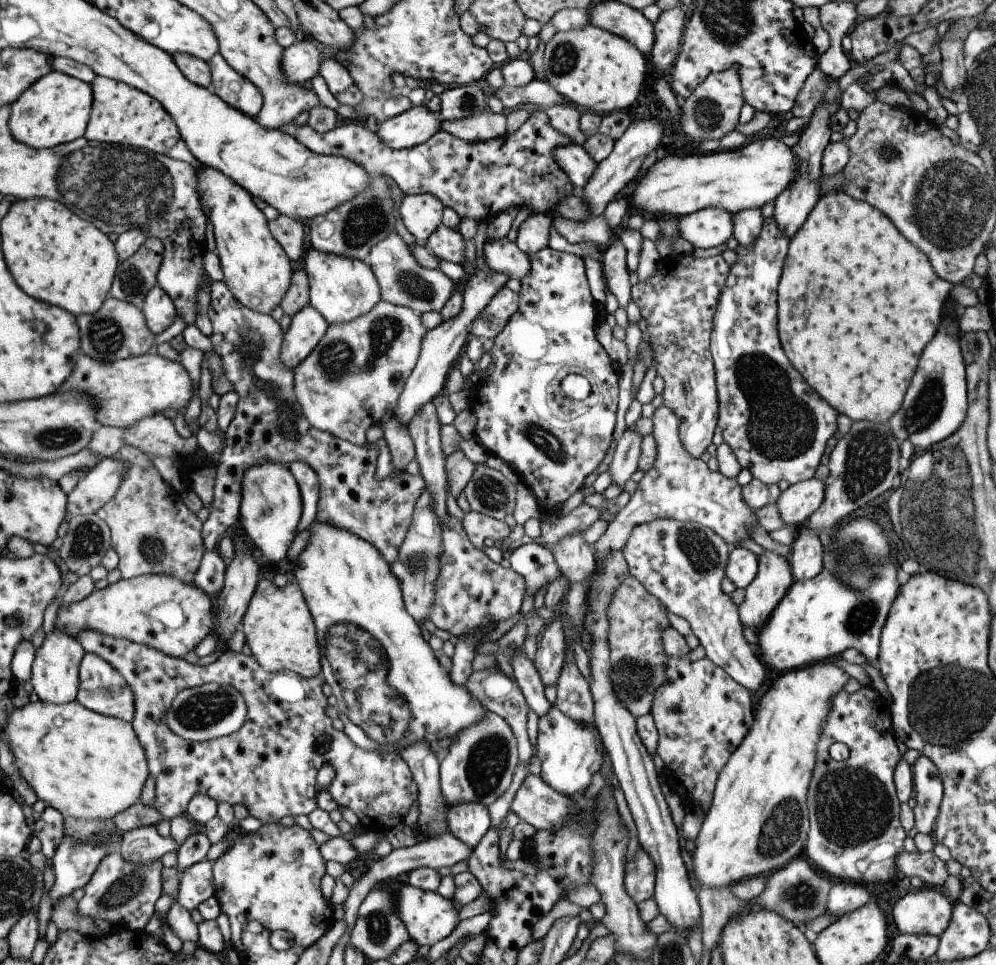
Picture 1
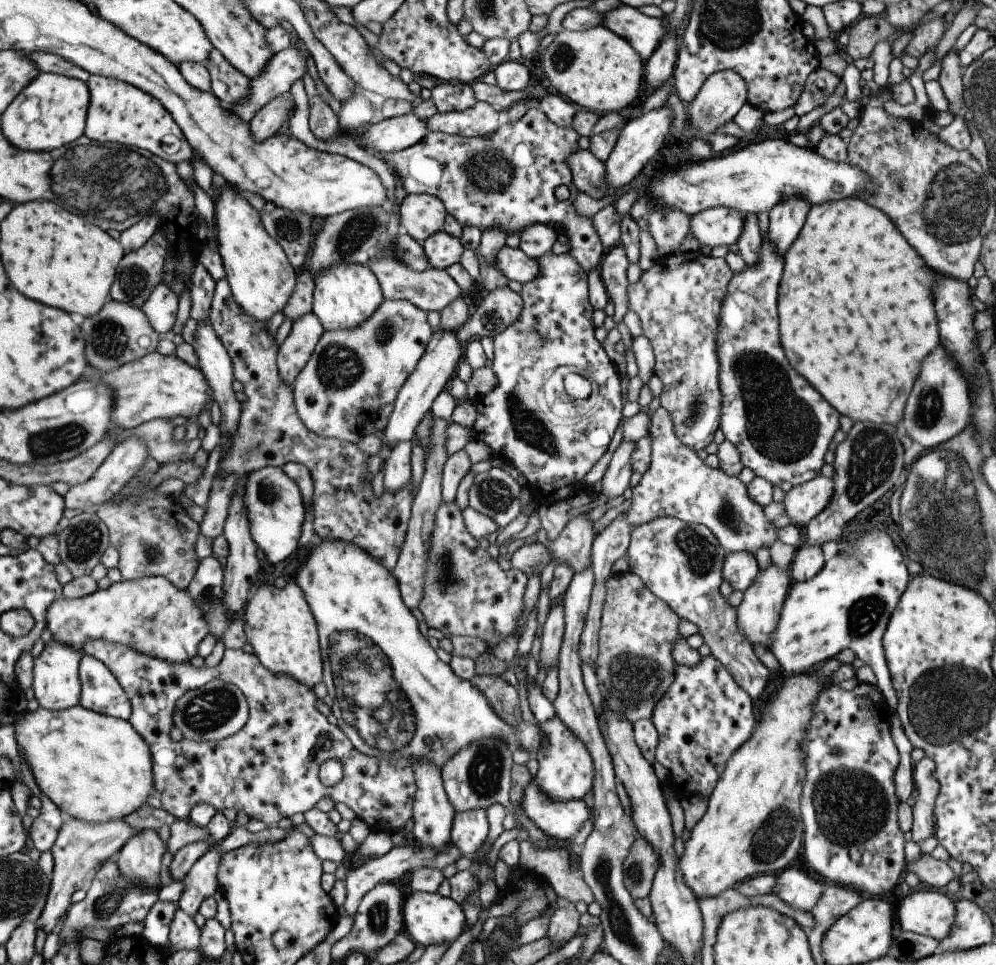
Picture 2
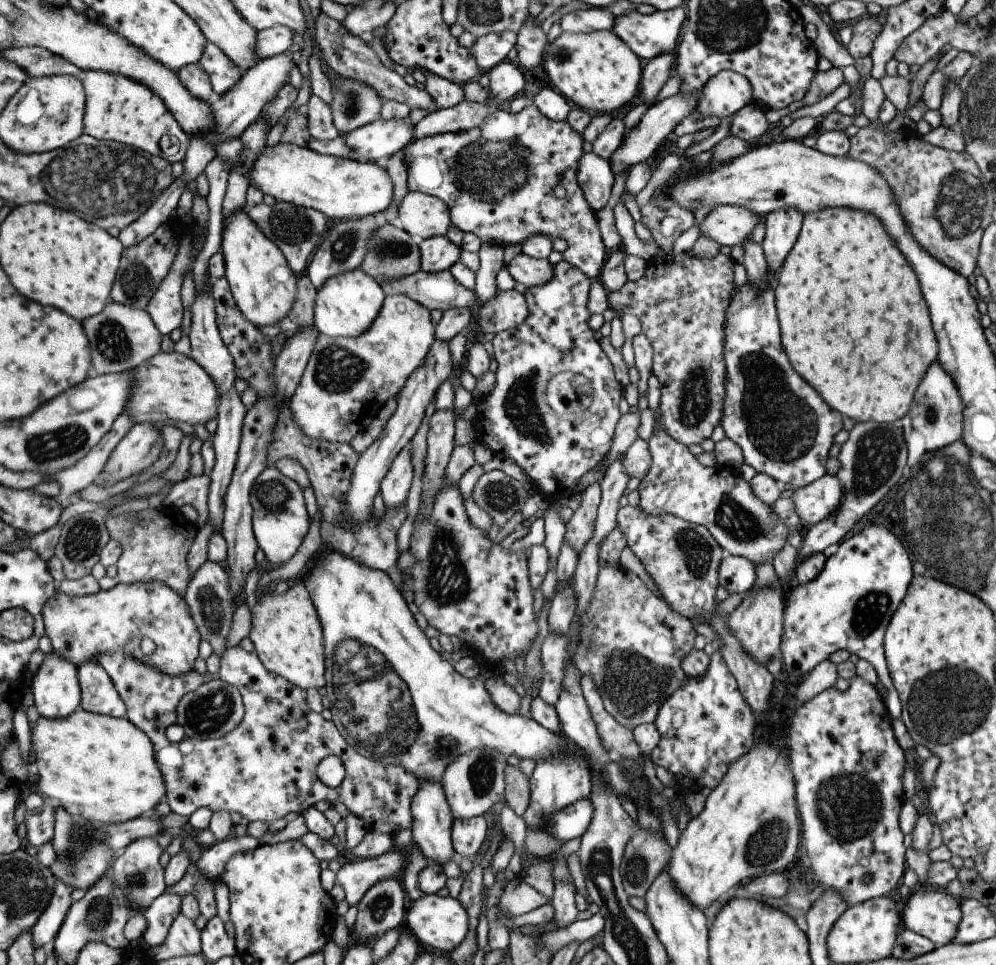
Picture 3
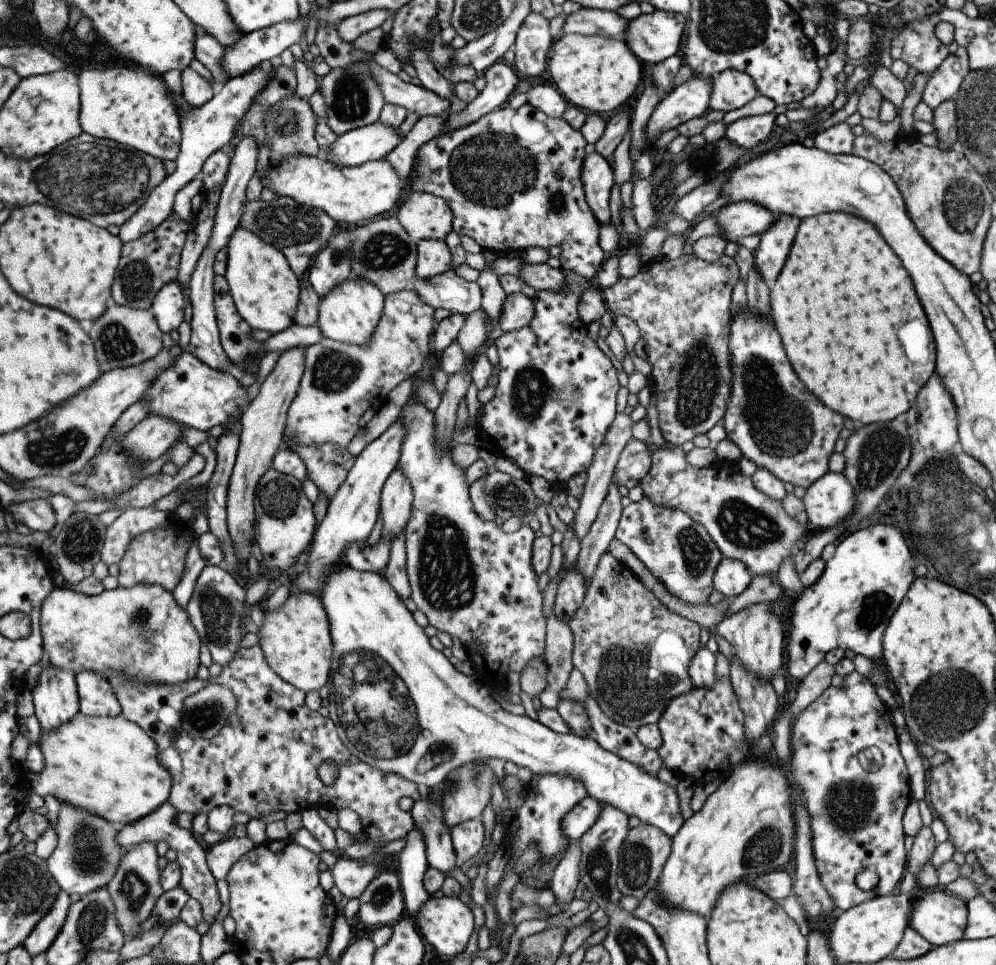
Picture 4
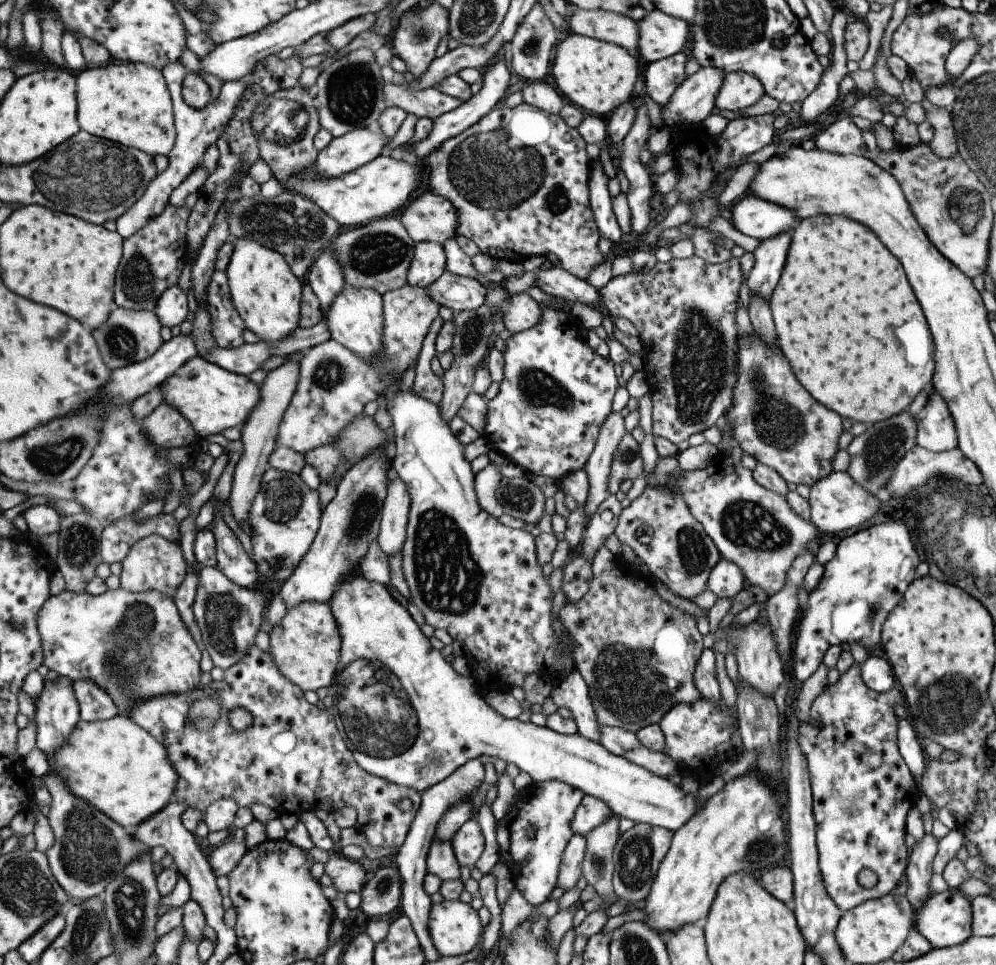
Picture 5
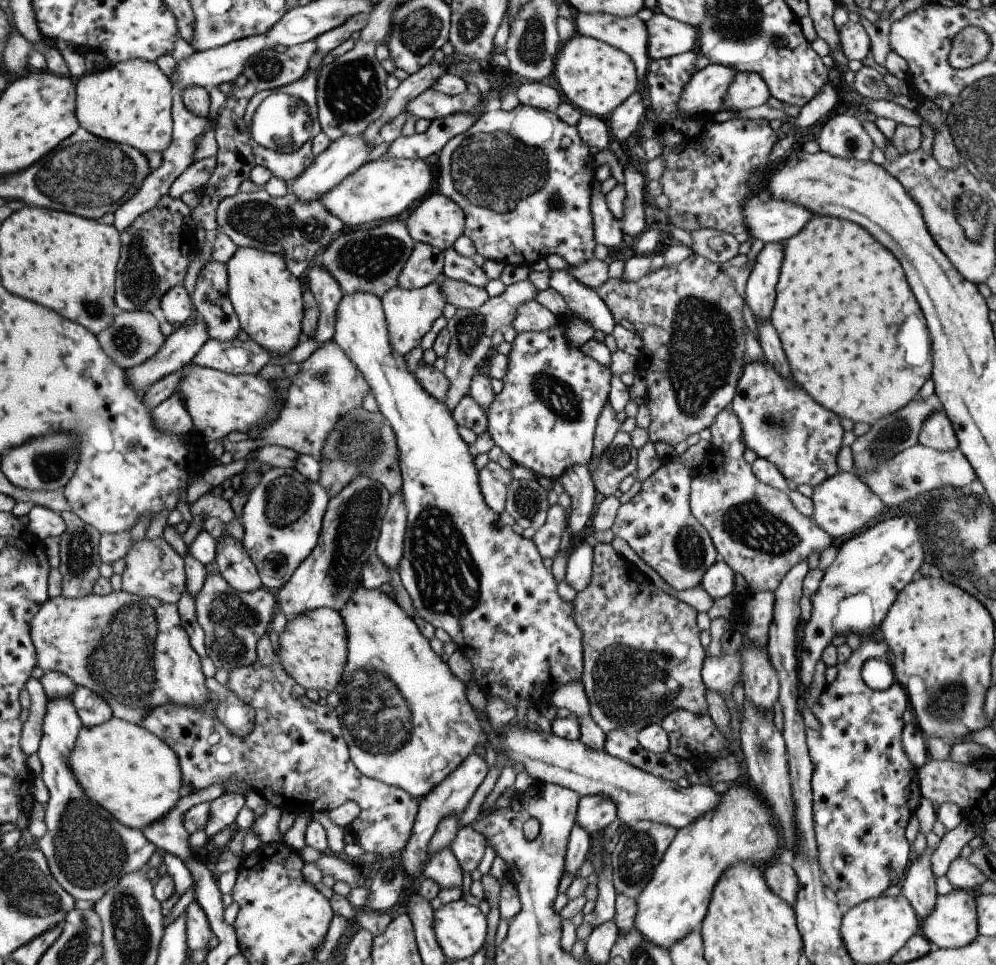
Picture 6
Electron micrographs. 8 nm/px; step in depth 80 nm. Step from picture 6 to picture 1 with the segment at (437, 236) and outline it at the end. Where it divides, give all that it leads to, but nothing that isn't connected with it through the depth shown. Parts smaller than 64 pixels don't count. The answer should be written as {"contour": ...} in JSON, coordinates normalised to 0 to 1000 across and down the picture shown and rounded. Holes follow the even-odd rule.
{"contour":[[[431,200],[406,202],[400,215],[401,226],[418,253],[428,247],[444,231],[445,212]]]}

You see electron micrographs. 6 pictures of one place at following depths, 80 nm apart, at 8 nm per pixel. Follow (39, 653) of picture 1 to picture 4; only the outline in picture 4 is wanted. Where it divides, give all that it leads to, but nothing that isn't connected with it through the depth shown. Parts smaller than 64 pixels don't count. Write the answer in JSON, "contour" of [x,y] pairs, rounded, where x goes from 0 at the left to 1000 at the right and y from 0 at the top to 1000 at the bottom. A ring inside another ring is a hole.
{"contour":[[[50,688],[43,694],[32,721],[41,761],[59,756],[80,742],[80,716],[73,696]]]}

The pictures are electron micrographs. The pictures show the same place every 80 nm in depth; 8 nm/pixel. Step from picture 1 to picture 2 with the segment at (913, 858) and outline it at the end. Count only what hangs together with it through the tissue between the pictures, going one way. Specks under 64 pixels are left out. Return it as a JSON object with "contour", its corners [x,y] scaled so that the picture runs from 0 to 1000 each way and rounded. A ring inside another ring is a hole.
{"contour":[[[931,884],[917,894],[908,893],[908,905],[918,904],[924,914],[933,920],[947,920],[955,911],[957,904],[950,893],[938,890]]]}

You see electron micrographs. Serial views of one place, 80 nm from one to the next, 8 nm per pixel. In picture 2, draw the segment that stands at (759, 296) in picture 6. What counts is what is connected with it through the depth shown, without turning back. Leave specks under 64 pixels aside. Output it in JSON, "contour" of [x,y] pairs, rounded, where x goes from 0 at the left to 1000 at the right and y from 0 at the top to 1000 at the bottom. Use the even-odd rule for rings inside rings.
{"contour":[[[795,203],[771,218],[771,246],[777,258],[784,262],[800,247],[813,211],[806,205]]]}

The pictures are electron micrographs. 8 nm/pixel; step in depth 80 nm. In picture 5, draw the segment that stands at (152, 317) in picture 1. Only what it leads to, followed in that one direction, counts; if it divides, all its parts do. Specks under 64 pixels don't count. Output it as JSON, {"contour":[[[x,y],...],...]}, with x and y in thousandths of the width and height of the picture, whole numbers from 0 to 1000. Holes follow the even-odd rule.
{"contour":[[[176,295],[169,298],[158,312],[156,321],[162,338],[172,340],[186,334],[188,314],[186,303]]]}

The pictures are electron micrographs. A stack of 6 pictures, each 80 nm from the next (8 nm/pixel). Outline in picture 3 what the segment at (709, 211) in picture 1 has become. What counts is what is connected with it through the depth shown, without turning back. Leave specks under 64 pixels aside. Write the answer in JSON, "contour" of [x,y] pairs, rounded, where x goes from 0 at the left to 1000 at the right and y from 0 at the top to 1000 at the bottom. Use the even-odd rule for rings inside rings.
{"contour":[[[720,212],[702,230],[702,242],[722,255],[734,256],[754,241],[762,225],[744,213]]]}

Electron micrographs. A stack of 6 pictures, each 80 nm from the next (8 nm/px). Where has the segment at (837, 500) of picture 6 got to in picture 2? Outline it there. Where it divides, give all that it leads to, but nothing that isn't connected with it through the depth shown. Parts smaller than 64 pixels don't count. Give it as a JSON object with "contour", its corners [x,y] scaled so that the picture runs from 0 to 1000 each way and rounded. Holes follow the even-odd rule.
{"contour":[[[820,492],[803,503],[795,504],[787,512],[785,523],[793,543],[806,547],[820,532],[828,526],[835,515],[833,495]]]}

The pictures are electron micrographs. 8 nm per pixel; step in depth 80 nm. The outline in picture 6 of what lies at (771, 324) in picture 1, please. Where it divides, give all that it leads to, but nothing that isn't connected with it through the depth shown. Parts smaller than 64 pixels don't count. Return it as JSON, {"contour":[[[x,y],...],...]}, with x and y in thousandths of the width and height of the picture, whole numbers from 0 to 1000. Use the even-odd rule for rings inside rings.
{"contour":[[[749,371],[733,420],[745,444],[746,460],[758,469],[760,476],[768,476],[776,481],[789,498],[794,497],[799,504],[810,502],[817,505],[841,488],[838,473],[847,448],[842,440],[842,431],[816,417],[798,394],[793,395],[792,391],[787,393],[781,389],[769,372],[766,375],[760,372],[752,374]]]}

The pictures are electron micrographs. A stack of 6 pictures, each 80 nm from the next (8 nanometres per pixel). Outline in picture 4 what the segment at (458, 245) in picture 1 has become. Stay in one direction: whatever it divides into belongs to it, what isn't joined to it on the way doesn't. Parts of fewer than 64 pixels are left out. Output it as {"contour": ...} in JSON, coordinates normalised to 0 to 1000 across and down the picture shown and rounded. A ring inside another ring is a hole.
{"contour":[[[423,249],[417,252],[416,288],[435,288],[454,279],[453,265],[445,249]]]}

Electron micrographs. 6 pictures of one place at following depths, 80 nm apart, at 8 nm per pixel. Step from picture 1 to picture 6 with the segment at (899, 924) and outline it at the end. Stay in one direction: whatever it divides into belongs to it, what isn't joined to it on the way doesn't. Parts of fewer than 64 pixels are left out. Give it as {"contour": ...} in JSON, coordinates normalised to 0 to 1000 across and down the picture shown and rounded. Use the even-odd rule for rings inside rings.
{"contour":[[[957,921],[948,927],[941,927],[938,933],[938,941],[924,955],[923,966],[941,983],[960,983],[973,978],[982,968],[980,965],[980,939],[979,926],[967,921]]]}

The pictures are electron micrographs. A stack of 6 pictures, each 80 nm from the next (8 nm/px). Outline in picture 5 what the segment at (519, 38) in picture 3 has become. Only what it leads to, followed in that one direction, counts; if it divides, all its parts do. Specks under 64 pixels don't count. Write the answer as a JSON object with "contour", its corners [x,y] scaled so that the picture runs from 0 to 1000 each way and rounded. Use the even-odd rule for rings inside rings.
{"contour":[[[537,2],[528,18],[521,24],[516,38],[509,46],[514,56],[513,75],[517,77],[517,82],[521,81],[528,85],[543,83],[549,77],[549,70],[552,69],[553,60],[555,59],[556,48],[561,40],[561,33],[546,15],[543,6]]]}

